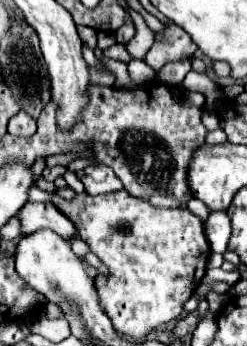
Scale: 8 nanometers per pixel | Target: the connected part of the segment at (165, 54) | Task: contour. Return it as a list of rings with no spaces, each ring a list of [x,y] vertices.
[[[166,24],[162,38],[152,44],[152,48],[144,56],[144,62],[158,72],[164,64],[184,60],[192,56],[196,50],[198,46],[182,28],[174,24]]]

